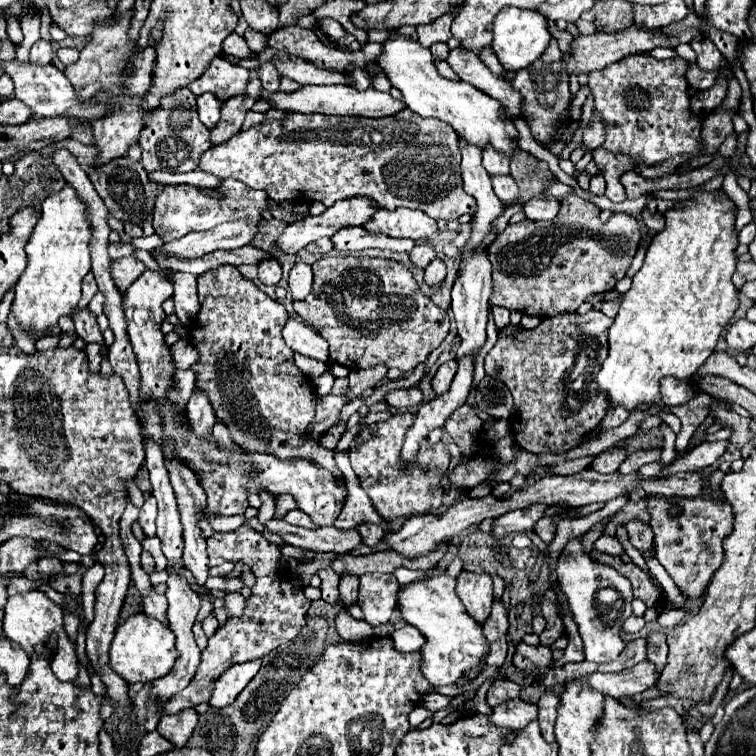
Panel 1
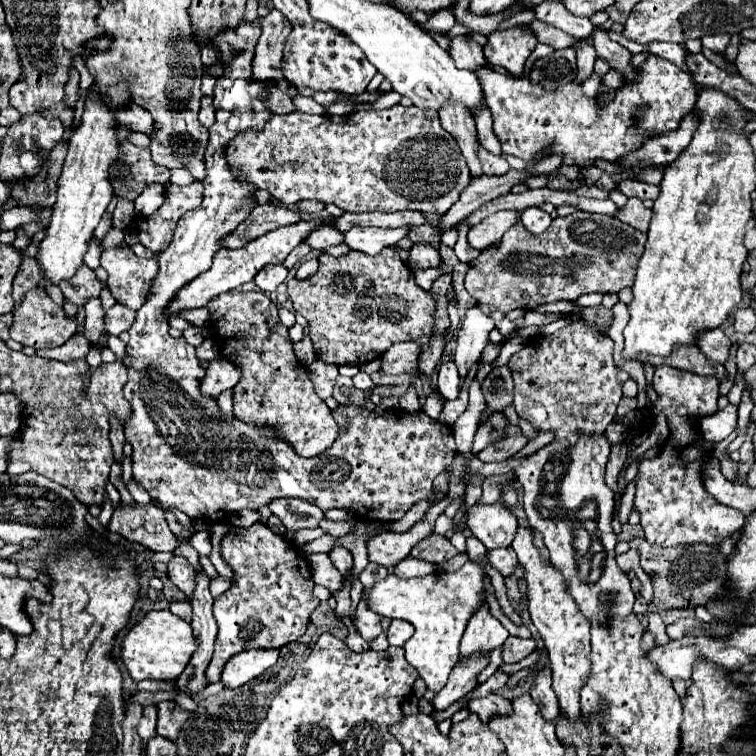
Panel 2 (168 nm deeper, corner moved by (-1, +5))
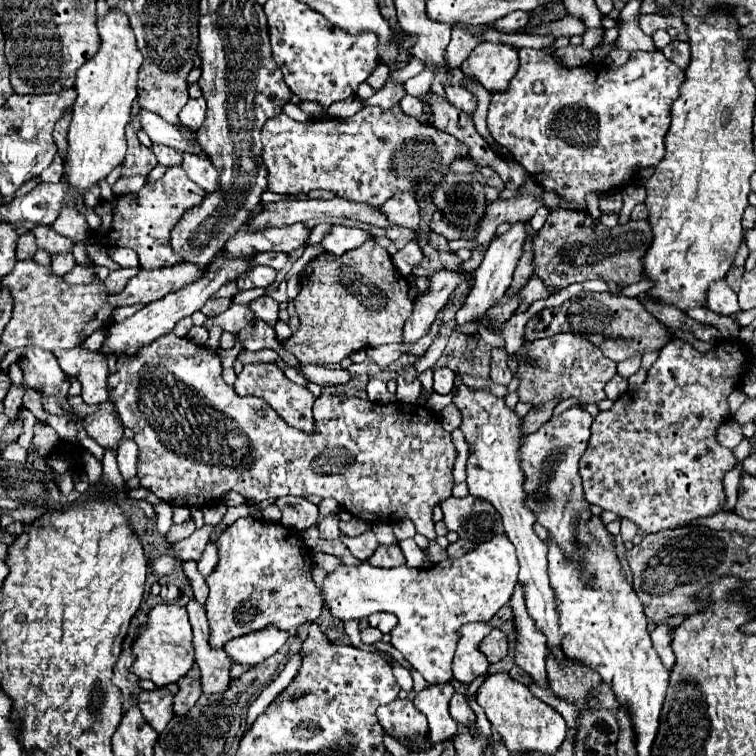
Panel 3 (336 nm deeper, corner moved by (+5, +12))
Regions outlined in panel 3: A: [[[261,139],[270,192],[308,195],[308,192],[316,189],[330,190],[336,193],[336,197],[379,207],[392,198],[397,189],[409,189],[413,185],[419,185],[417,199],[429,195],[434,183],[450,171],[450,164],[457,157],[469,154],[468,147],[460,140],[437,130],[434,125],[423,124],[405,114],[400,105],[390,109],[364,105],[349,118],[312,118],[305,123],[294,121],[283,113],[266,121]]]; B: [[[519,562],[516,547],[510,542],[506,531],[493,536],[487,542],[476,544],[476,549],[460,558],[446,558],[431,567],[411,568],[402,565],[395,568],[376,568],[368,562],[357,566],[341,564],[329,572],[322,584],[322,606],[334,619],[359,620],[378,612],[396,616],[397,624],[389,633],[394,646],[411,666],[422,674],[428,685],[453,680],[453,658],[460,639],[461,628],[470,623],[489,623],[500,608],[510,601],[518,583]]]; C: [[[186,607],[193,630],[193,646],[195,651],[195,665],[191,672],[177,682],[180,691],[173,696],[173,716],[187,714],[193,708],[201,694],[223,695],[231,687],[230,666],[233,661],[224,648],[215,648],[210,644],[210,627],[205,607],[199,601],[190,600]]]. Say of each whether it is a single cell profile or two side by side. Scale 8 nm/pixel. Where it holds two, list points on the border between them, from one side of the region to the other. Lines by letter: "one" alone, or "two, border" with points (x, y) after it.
A: one
B: one
C: two, border (194, 665), (198, 671), (199, 686), (203, 693)

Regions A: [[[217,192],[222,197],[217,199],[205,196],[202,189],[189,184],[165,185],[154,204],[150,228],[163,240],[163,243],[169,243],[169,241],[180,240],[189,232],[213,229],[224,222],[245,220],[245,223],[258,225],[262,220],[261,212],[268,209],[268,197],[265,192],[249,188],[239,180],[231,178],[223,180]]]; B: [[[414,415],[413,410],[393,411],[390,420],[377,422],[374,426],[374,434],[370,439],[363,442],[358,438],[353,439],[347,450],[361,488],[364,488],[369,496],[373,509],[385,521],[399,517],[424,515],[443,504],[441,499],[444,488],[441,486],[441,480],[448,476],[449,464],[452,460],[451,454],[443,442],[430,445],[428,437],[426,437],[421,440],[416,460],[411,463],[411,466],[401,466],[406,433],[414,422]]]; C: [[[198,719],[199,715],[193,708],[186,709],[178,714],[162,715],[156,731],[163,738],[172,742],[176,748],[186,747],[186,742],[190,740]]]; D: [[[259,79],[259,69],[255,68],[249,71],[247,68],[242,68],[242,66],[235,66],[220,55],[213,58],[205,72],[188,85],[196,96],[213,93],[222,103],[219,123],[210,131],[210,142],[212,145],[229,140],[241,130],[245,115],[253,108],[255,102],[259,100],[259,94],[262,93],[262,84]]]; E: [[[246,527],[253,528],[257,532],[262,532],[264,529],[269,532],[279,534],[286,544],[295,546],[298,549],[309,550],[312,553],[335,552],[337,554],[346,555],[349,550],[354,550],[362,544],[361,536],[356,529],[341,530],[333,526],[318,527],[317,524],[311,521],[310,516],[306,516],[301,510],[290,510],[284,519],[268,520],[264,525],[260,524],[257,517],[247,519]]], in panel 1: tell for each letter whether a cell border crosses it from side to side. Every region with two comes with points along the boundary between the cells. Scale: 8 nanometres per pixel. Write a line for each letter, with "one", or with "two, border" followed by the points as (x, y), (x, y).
A: one
B: one
C: one
D: two, border (250, 71), (247, 85), (243, 92), (229, 97), (222, 103)
E: two, border (284, 518), (293, 525), (308, 528), (318, 527)

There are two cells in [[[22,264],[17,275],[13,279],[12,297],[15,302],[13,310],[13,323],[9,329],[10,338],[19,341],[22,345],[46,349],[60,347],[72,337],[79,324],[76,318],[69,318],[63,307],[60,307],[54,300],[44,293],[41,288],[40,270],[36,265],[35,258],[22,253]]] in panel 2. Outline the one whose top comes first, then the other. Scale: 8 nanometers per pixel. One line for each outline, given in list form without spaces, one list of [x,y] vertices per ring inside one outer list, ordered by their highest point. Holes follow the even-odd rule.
[[[22,253],[22,264],[17,275],[13,279],[12,297],[15,302],[14,309],[22,304],[22,300],[28,291],[41,287],[40,270],[35,258]]]
[[[36,287],[26,293],[22,304],[13,310],[13,323],[9,329],[10,338],[19,341],[22,345],[46,349],[60,347],[72,337],[79,328],[76,318],[69,318],[63,307],[60,307],[54,300],[44,293],[44,289]]]

